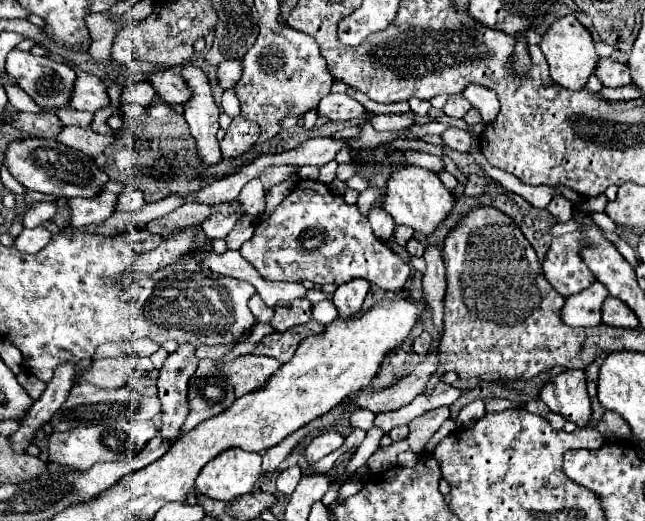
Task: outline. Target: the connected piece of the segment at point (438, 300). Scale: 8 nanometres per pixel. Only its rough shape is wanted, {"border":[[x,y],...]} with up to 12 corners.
{"border":[[428,246],[424,298],[438,334],[444,332],[444,260]]}

